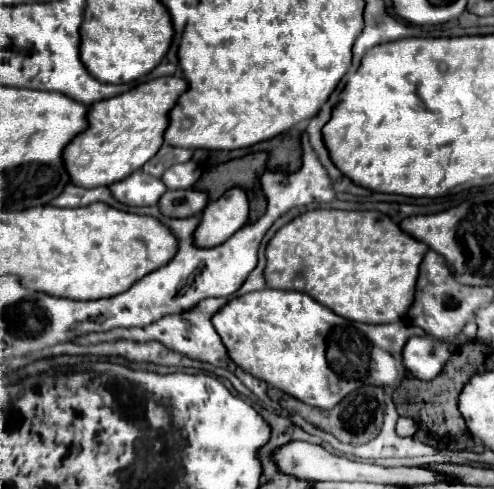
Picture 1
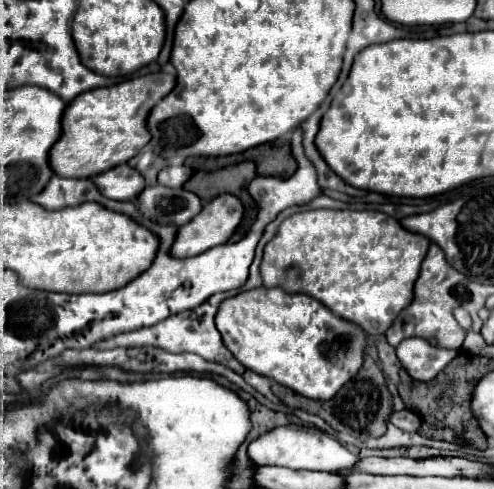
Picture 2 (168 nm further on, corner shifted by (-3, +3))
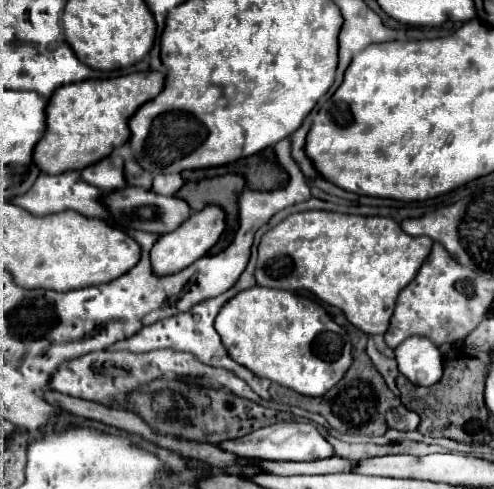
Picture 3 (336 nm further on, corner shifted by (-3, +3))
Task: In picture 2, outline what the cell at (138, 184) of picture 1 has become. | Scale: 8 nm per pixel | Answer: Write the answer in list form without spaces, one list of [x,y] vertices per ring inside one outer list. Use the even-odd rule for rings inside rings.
[[[125,163],[91,177],[91,181],[105,197],[115,201],[133,201],[135,193],[139,193],[139,189],[145,187],[141,173]]]

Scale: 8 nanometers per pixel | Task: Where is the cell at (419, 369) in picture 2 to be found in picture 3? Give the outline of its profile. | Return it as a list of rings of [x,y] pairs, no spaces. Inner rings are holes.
[[[409,337],[395,349],[399,371],[415,385],[433,385],[443,375],[443,355],[425,337]]]

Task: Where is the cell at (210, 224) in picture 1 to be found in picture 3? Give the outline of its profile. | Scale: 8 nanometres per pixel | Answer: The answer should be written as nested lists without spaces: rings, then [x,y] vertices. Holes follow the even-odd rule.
[[[207,205],[201,211],[195,211],[179,229],[159,237],[155,247],[151,249],[151,263],[155,273],[175,273],[203,257],[221,237],[225,231],[225,211],[217,205]]]

